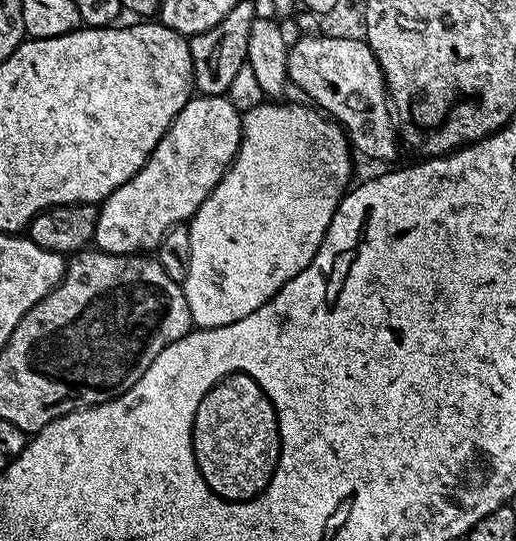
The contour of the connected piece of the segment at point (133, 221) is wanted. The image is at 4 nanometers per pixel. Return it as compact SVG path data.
M202 94L190 98L179 116L167 128L149 159L139 168L137 175L127 184L115 188L111 196L100 203L97 212L97 227L93 233L96 249L108 254L145 254L156 251L171 228L180 222L188 223L195 211L211 196L211 192L223 180L233 164L237 149L241 146L242 111L229 103L228 97L219 94Z

